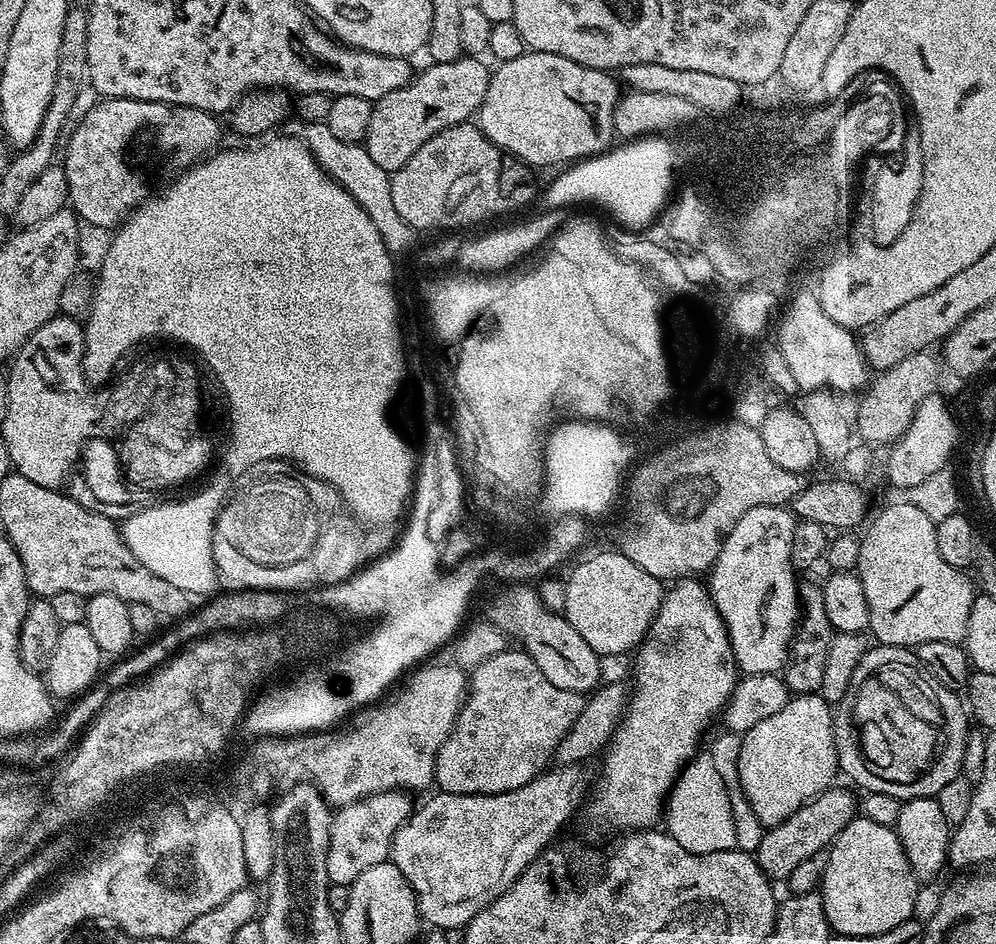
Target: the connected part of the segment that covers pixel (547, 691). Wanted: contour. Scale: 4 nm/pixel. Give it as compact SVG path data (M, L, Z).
M507 648L496 653L471 671L469 689L455 726L438 752L435 785L443 792L467 796L508 793L525 785L547 769L555 757L558 742L574 724L584 702L585 697L581 693L554 686L523 649Z

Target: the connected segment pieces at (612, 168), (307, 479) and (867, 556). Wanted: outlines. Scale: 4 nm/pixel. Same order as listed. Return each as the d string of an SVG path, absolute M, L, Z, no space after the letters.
M666 134L625 141L597 156L565 167L562 170L565 171L551 182L545 205L563 209L574 204L594 203L608 212L617 225L640 230L652 224L667 205L671 197L674 170L687 163L697 162L696 144L666 142Z
M261 460L260 463L252 465L247 472L239 477L241 488L236 493L227 497L226 503L216 515L216 525L212 531L212 557L216 563L216 575L225 585L233 589L255 588L257 590L267 590L269 592L295 593L295 588L309 590L321 585L340 583L347 580L352 573L365 563L364 548L360 545L360 532L357 521L348 510L344 499L339 492L334 491L330 485L322 482L313 476L307 476L303 470L283 461L283 460Z
M907 502L884 508L867 525L868 533L860 540L858 575L866 590L870 610L868 628L880 644L893 644L899 648L912 648L922 642L954 642L960 644L968 633L970 606L974 599L974 584L967 580L959 568L950 566L938 554L936 522L927 517L917 506Z

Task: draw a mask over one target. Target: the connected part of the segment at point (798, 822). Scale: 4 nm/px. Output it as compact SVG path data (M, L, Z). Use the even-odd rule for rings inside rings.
M833 786L824 792L819 792L807 804L794 810L786 822L778 822L772 828L767 829L764 837L754 847L754 855L758 866L768 875L773 882L787 881L794 869L806 862L806 858L814 858L821 855L836 839L837 834L849 824L857 815L858 800L851 796L844 788Z

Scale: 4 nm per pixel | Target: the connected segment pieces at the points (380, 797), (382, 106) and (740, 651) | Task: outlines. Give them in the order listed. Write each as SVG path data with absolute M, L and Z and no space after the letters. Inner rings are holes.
M404 790L379 792L347 804L333 815L328 839L330 880L333 885L353 884L362 870L370 870L370 866L378 866L389 859L394 834L398 834L414 811L411 799L413 797Z
M456 60L445 64L427 65L425 72L417 71L411 82L375 101L370 114L370 130L366 130L363 146L382 170L393 173L434 134L450 126L471 121L477 115L486 98L486 92L464 92L464 72L456 72Z
M783 505L756 506L748 510L724 539L722 550L710 569L708 589L715 608L727 626L732 655L743 675L777 675L787 665L792 637L800 617L799 585L790 554L797 523L795 515Z

